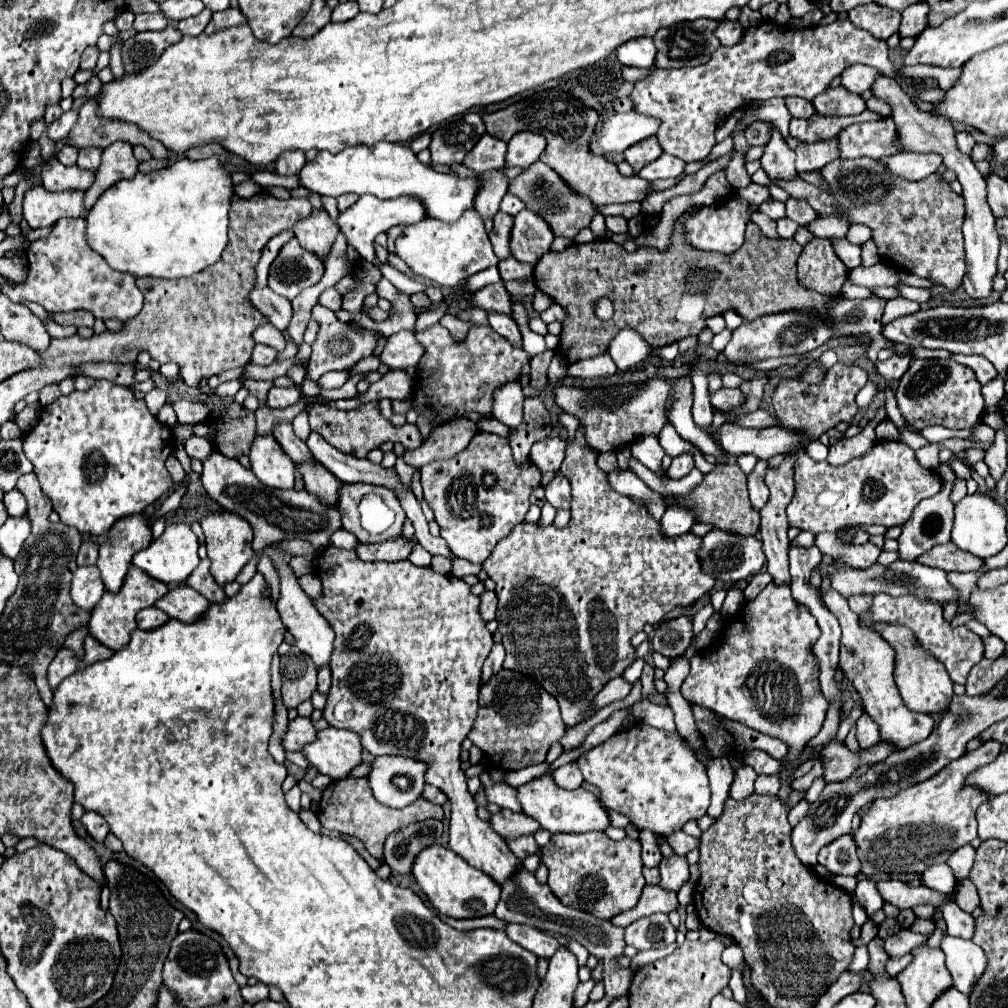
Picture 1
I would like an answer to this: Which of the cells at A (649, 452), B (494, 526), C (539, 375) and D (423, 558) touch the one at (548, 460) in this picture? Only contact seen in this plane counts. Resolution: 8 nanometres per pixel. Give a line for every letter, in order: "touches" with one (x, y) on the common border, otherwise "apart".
A: apart
B: touches (534, 466)
C: apart
D: apart

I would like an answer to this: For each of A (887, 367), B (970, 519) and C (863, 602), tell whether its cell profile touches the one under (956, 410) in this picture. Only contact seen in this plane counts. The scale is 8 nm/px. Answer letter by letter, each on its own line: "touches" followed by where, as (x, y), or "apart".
A: touches (906, 370)
B: apart
C: apart

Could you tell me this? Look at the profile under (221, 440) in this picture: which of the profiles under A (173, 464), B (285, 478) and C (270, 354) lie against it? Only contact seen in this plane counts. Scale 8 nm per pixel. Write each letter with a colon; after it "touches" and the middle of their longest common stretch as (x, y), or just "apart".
A: apart
B: touches (250, 444)
C: apart

